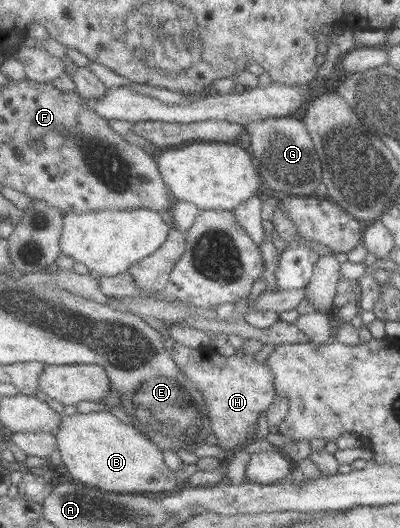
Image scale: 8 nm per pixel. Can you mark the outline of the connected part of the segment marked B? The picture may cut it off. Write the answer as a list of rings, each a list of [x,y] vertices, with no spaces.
[[[94,411],[63,416],[60,429],[56,432],[56,446],[60,451],[61,468],[75,481],[89,486],[103,489],[107,492],[120,492],[123,494],[137,494],[150,492],[171,493],[180,488],[179,479],[175,471],[164,463],[163,450],[145,433],[140,433],[135,425],[123,423],[110,411]]]

